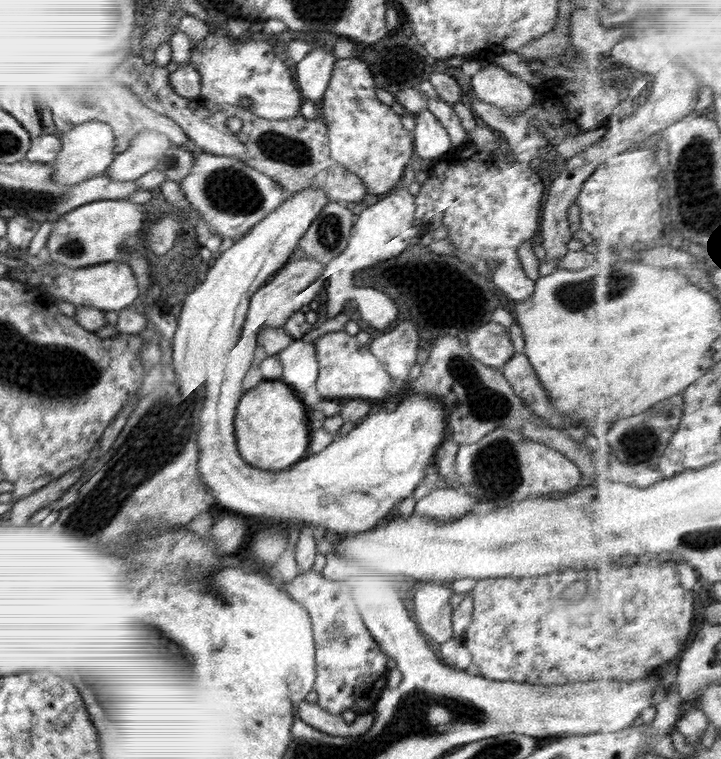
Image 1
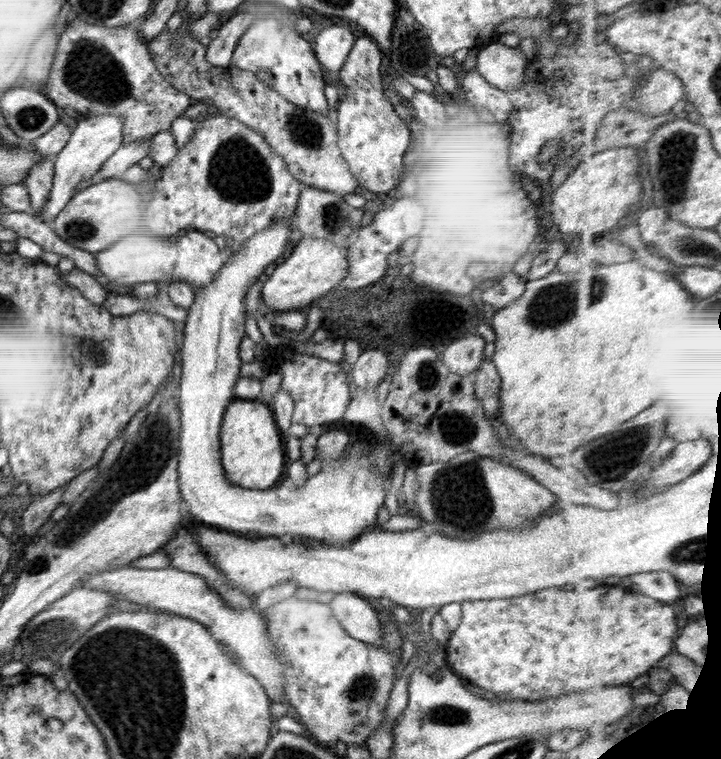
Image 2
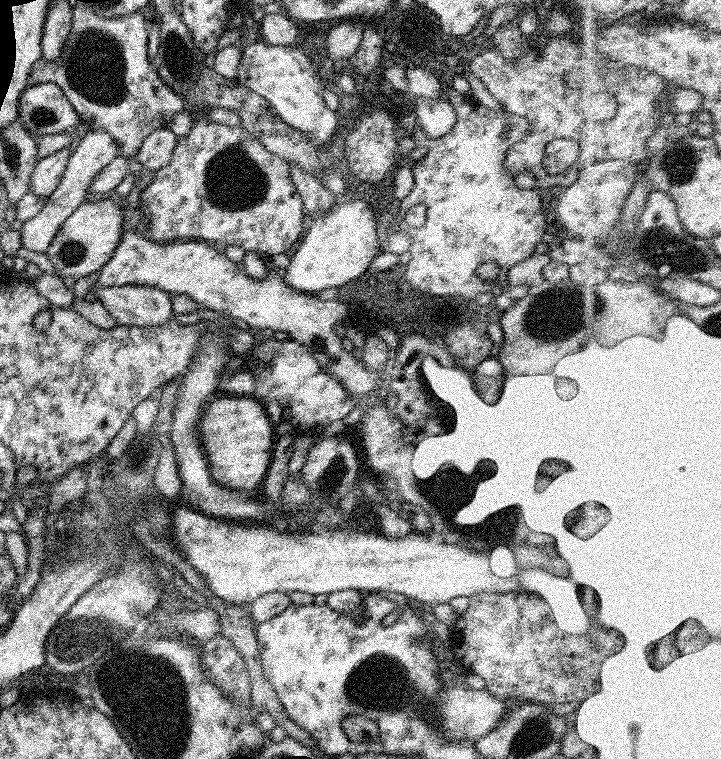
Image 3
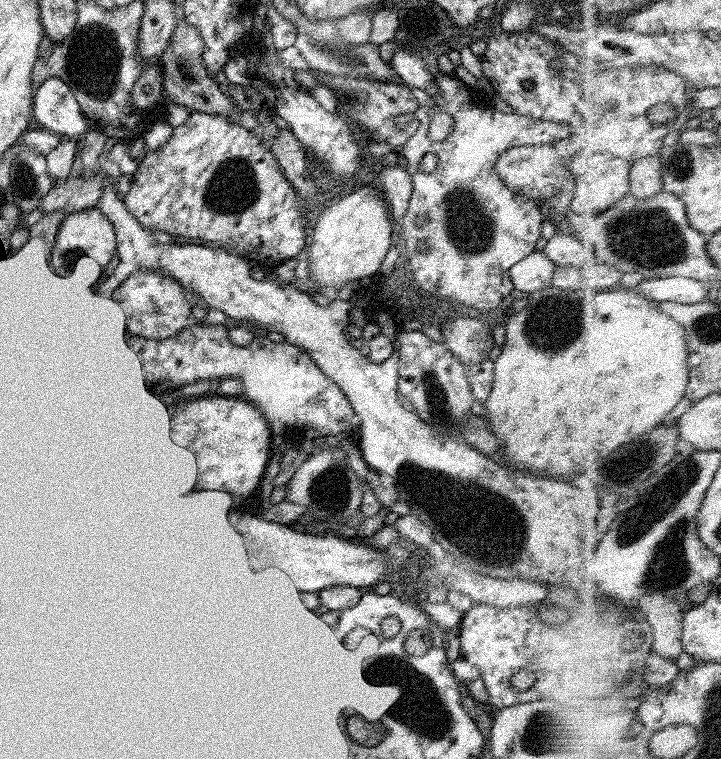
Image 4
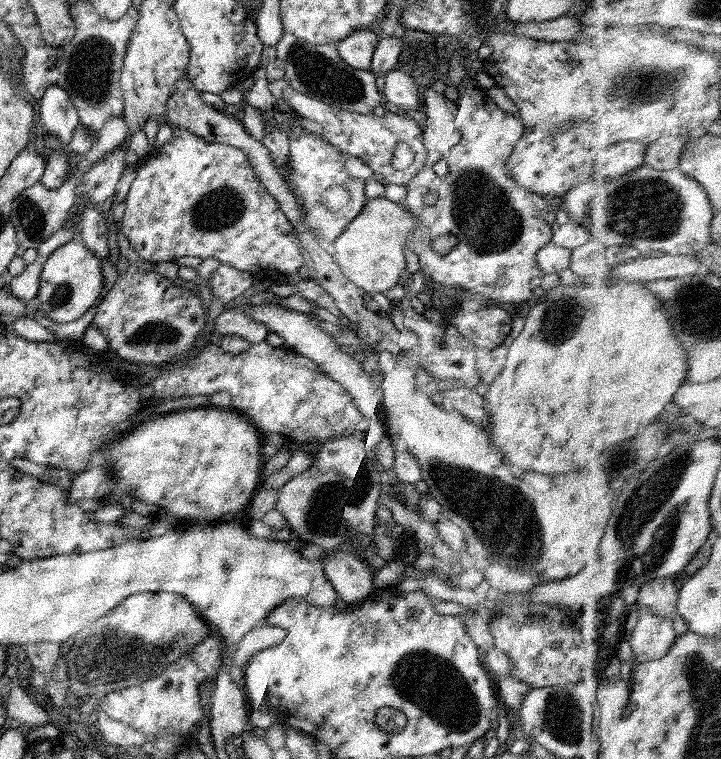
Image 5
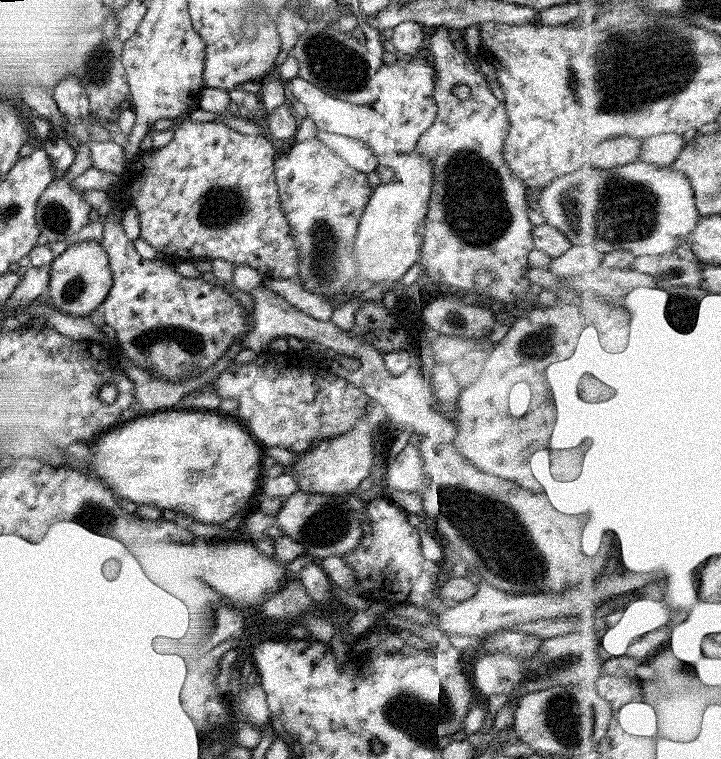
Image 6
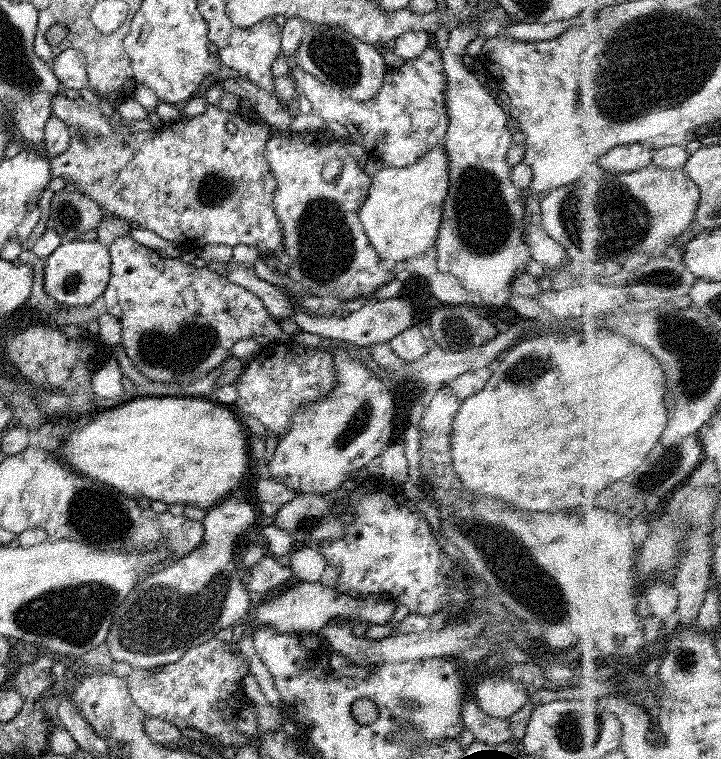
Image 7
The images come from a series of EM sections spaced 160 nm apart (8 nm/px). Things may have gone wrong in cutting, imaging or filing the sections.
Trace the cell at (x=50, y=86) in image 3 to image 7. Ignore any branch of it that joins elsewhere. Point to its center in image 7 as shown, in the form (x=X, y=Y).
(x=70, y=68)

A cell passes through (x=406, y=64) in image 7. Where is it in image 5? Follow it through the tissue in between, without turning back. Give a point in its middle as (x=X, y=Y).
(x=369, y=137)

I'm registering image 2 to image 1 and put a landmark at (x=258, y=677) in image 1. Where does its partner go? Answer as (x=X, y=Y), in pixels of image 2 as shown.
(x=236, y=685)

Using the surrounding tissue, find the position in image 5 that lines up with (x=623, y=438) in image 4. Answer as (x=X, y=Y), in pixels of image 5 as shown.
(x=628, y=416)

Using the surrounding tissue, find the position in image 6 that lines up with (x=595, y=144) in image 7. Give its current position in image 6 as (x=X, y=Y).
(x=593, y=130)

